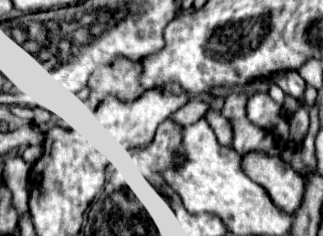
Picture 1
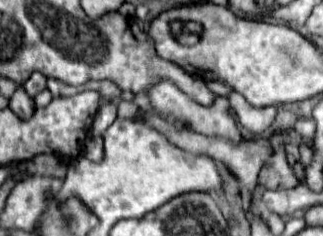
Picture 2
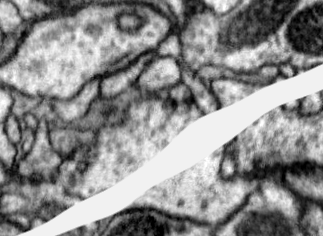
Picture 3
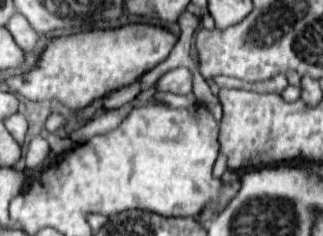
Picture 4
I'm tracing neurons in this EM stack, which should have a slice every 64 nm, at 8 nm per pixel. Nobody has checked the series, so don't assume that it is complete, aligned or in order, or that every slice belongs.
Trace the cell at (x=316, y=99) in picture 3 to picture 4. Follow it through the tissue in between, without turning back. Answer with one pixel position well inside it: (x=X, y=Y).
(x=311, y=95)

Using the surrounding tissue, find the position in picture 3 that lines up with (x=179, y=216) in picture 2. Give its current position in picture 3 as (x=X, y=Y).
(x=148, y=221)

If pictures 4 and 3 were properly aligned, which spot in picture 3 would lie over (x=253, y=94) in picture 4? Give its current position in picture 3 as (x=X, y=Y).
(x=246, y=83)

